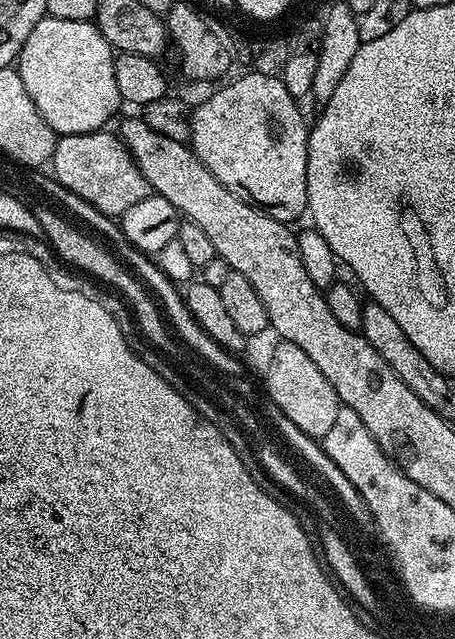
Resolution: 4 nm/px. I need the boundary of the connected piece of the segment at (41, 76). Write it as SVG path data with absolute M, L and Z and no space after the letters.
M40 19L22 45L18 70L26 93L57 136L101 130L122 107L118 81L114 81L114 52L95 22Z

